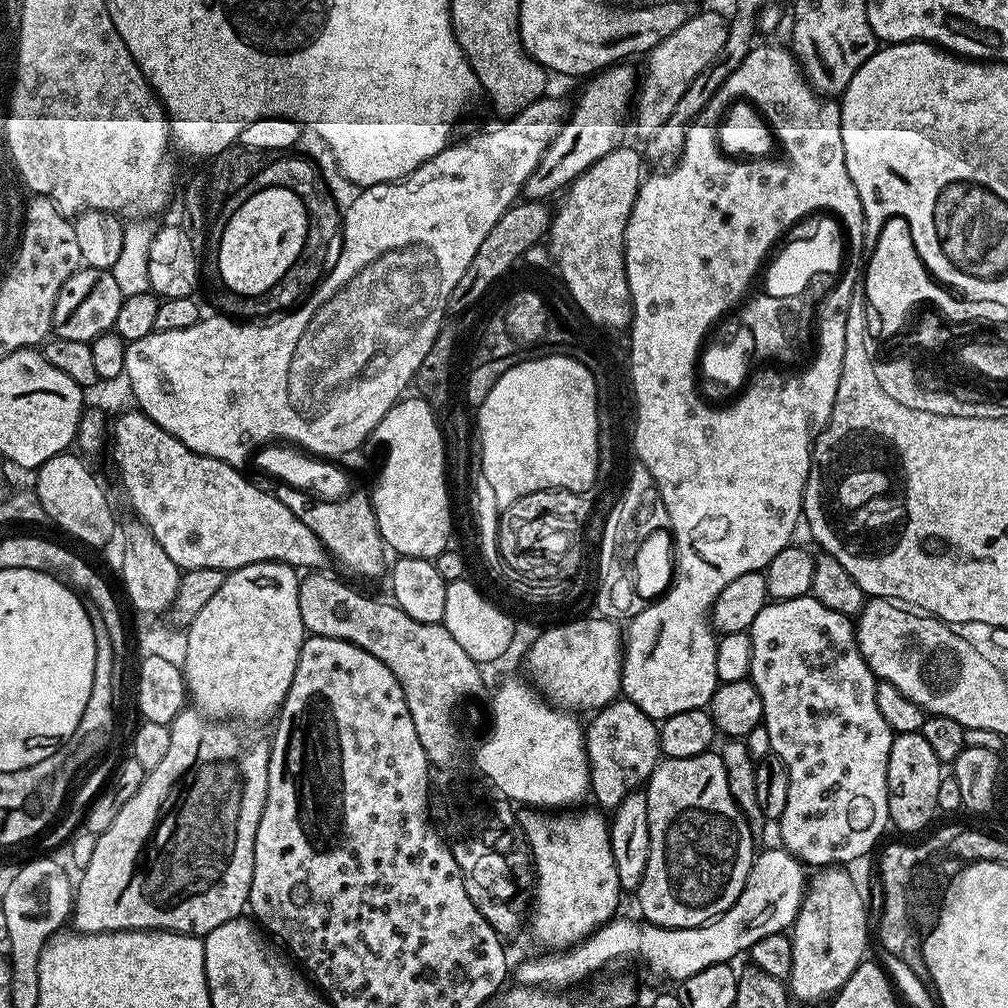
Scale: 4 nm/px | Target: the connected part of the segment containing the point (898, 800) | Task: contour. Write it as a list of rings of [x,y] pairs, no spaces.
[[[921,731],[893,735],[890,758],[886,766],[888,787],[888,819],[900,832],[920,832],[938,816],[938,790],[942,779],[942,763]]]

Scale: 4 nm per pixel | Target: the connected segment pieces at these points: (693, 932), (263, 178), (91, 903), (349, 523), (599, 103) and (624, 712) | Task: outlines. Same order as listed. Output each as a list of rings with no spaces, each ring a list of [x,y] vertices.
[[[775,846],[776,848],[768,848],[764,853],[757,855],[752,861],[752,869],[750,874],[746,878],[746,886],[742,886],[742,894],[738,894],[738,898],[734,902],[734,906],[730,906],[730,910],[726,910],[721,914],[721,916],[716,917],[715,920],[709,920],[706,924],[700,924],[696,928],[659,928],[657,924],[650,924],[647,920],[643,918],[635,918],[636,920],[620,920],[621,918],[613,918],[608,921],[607,924],[603,924],[596,931],[589,934],[586,939],[580,941],[579,944],[574,944],[570,948],[565,948],[563,950],[552,950],[547,954],[540,954],[544,956],[536,956],[533,960],[524,960],[520,965],[515,965],[514,968],[514,980],[516,976],[515,983],[520,986],[527,986],[530,988],[542,988],[545,990],[568,990],[571,989],[571,984],[576,984],[579,980],[584,980],[587,976],[592,976],[595,972],[600,972],[603,970],[607,964],[612,964],[615,960],[637,960],[640,964],[645,964],[650,971],[656,976],[665,976],[666,979],[672,980],[671,982],[679,982],[690,978],[690,974],[698,974],[698,970],[706,970],[706,966],[718,966],[719,964],[727,964],[729,962],[735,961],[735,956],[739,952],[747,953],[754,946],[754,942],[758,942],[758,938],[766,938],[766,934],[778,934],[779,932],[787,933],[792,927],[792,923],[796,921],[796,915],[798,910],[802,906],[804,901],[804,893],[806,891],[806,876],[804,880],[804,872],[806,872],[805,865],[801,864],[800,859],[796,856],[789,854],[785,848],[782,846]]]
[[[284,154],[275,157],[262,170],[252,174],[250,184],[253,189],[284,188],[298,194],[307,210],[307,234],[303,250],[293,266],[286,272],[284,292],[280,296],[279,307],[284,310],[295,307],[306,295],[317,287],[324,275],[331,273],[341,263],[344,250],[343,211],[336,206],[336,200],[317,166],[306,158]]]
[[[195,706],[185,707],[183,712],[177,714],[170,725],[170,747],[162,762],[158,766],[147,769],[142,786],[118,810],[118,818],[110,822],[110,826],[96,837],[94,854],[91,855],[90,864],[82,868],[79,873],[80,884],[75,885],[74,899],[70,915],[70,924],[77,932],[143,932],[145,930],[159,930],[161,932],[181,932],[187,936],[208,935],[210,930],[222,926],[222,922],[230,922],[241,915],[240,911],[248,908],[248,895],[250,882],[254,874],[254,842],[258,822],[264,813],[266,798],[268,797],[268,753],[270,744],[267,739],[256,740],[247,744],[240,737],[240,732],[231,723],[220,718],[209,718]]]
[[[279,483],[274,495],[284,506],[293,510],[302,522],[318,534],[319,540],[328,549],[331,557],[338,560],[350,573],[364,578],[376,578],[388,564],[386,545],[377,526],[371,497],[348,494],[338,501],[310,497],[305,491]]]
[[[621,62],[604,69],[603,72],[591,77],[584,88],[584,93],[576,100],[576,109],[558,130],[550,146],[544,151],[544,157],[538,162],[534,174],[524,184],[523,195],[529,200],[547,201],[548,196],[555,197],[563,193],[576,177],[580,176],[598,158],[606,158],[610,150],[621,147],[624,136],[624,119],[629,119],[630,109],[638,91],[638,72],[627,68]]]
[[[617,698],[605,708],[599,709],[591,717],[592,721],[586,724],[586,747],[588,750],[588,762],[590,765],[590,796],[596,799],[601,809],[614,810],[632,792],[643,789],[652,771],[662,759],[660,750],[660,729],[657,721],[651,720],[634,702],[623,698]]]

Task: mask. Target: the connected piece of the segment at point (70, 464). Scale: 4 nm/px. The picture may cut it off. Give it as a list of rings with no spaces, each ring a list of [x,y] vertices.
[[[68,450],[59,453],[36,469],[34,491],[53,525],[57,524],[62,531],[69,532],[74,539],[81,540],[92,548],[100,548],[115,532],[117,535],[116,516],[112,513],[112,504],[108,501],[103,486],[96,481],[95,474],[79,460],[79,455],[76,457],[71,454]]]

